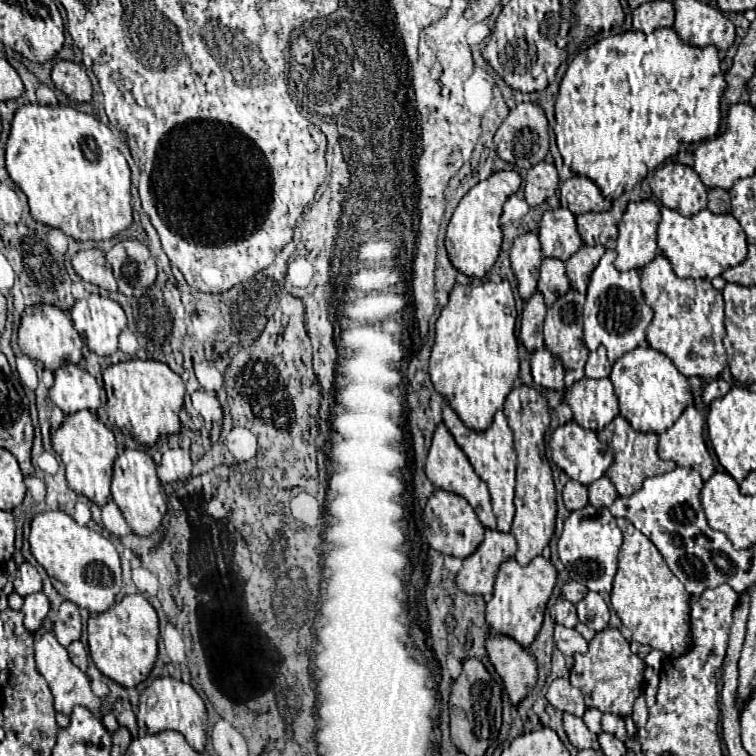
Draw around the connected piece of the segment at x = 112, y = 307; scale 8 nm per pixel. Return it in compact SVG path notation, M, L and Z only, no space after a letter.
M97 293L75 301L71 319L85 345L97 355L115 353L117 337L127 327L127 317L121 305Z

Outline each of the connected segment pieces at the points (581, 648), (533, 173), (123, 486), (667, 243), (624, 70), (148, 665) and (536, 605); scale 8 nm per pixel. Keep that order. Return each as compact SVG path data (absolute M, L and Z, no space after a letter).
M555 625L555 645L563 655L587 653L587 641L575 631L561 625Z
M541 161L537 165L533 165L527 171L525 177L525 201L529 205L539 205L543 203L547 197L555 195L559 187L559 177L557 177L557 169L551 161Z
M123 449L113 465L113 483L111 497L121 509L127 525L135 535L151 535L163 521L167 513L165 495L161 491L161 481L155 473L153 459L141 449Z
M661 207L661 223L657 231L659 253L665 255L679 279L715 279L725 269L735 267L747 257L747 237L739 221L733 215L715 215L709 209L699 211L693 217L683 217L679 211Z
M655 29L649 35L645 35L643 31L627 31L627 33L611 35L599 43L591 45L585 53L579 53L569 63L567 73L561 81L561 89L559 89L557 103L555 103L555 115L557 115L557 123L563 129L563 137L565 137L565 145L563 145L563 149L559 149L563 155L563 161L565 161L565 165L571 167L573 173L587 175L591 181L595 181L605 197L617 199L623 191L631 191L639 181L643 181L651 169L661 165L665 159L675 157L683 149L683 145L689 147L691 143L711 139L719 133L719 127L721 127L721 95L723 95L725 87L727 87L727 81L725 81L725 73L721 71L721 57L719 57L719 51L715 49L715 45L707 45L707 47L687 45L679 39L679 35L673 29Z
M125 595L103 613L93 613L87 621L89 653L97 669L123 687L135 687L153 669L157 657L159 621L153 605L141 595Z
M541 555L535 557L525 567L521 567L515 559L503 561L499 567L497 579L495 579L495 591L493 591L491 599L487 601L487 623L489 623L489 627L497 633L513 637L515 641L519 641L527 649L541 629L545 605L551 597L555 581L557 581L555 565Z

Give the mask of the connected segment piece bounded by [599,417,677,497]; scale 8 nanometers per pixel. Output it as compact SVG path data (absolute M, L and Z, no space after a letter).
M615 417L599 433L599 441L603 441L605 445L609 445L609 449L613 451L613 463L607 469L605 475L611 479L611 483L615 485L615 489L617 489L617 493L621 497L629 497L629 495L637 493L647 477L663 475L663 473L669 473L669 471L673 471L677 467L673 461L661 461L657 457L657 439L659 437L655 433L635 431L623 417Z

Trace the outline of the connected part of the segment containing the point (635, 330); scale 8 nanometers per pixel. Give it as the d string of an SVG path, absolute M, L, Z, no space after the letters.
M607 249L601 257L599 265L591 273L589 287L587 287L587 301L585 301L585 313L583 313L583 329L585 329L585 345L589 351L595 351L599 345L607 347L607 357L611 363L615 363L621 355L629 353L631 349L637 349L645 341L645 329L649 327L653 319L651 307L647 307L637 271L619 273L613 267L617 253L613 249Z

